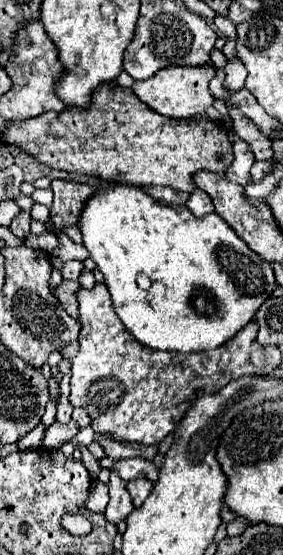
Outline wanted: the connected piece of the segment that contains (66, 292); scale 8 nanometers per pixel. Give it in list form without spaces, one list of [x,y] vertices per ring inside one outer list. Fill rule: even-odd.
[[[61,281],[61,285],[55,289],[55,297],[61,301],[67,313],[73,313],[73,317],[77,317],[77,299],[75,299],[77,289],[79,289],[77,281]]]

